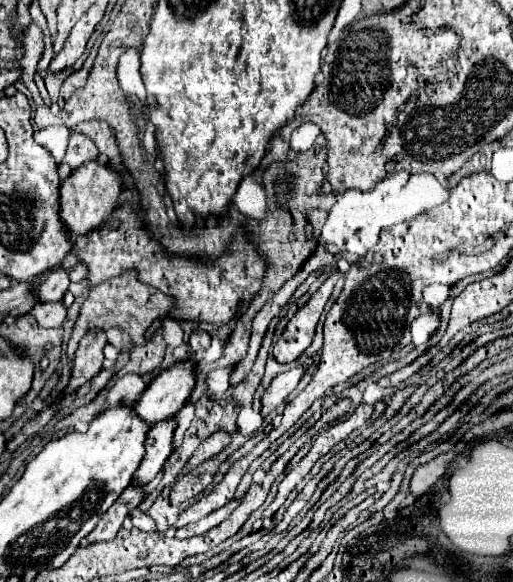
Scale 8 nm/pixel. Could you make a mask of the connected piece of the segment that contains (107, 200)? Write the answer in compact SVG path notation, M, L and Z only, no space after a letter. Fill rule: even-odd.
M97 160L85 162L77 170L73 170L69 178L61 182L61 190L59 190L61 222L65 224L71 236L87 234L95 230L97 226L101 226L105 218L109 218L109 214L117 208L119 194L121 194L121 174L119 172L113 172L105 164L97 164Z

